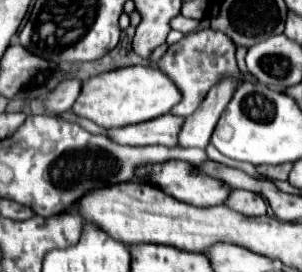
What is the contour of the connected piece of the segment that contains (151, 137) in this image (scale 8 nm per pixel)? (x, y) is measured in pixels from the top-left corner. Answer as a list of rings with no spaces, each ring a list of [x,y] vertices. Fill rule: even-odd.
[[[163,114],[163,118],[159,116],[159,118],[153,118],[151,122],[141,122],[141,124],[131,124],[125,128],[109,130],[109,136],[113,142],[127,144],[127,146],[159,144],[159,146],[175,148],[183,120],[185,118],[181,116]]]

